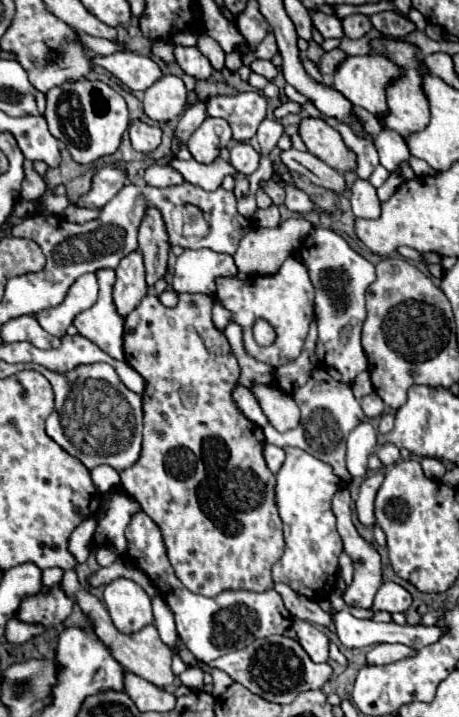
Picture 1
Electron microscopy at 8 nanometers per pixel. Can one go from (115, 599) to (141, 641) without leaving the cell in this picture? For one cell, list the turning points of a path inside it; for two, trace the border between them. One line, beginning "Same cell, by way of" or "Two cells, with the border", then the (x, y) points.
Two cells, with the border (103, 601), (114, 626), (124, 634), (135, 634), (142, 631), (142, 628), (153, 624)

